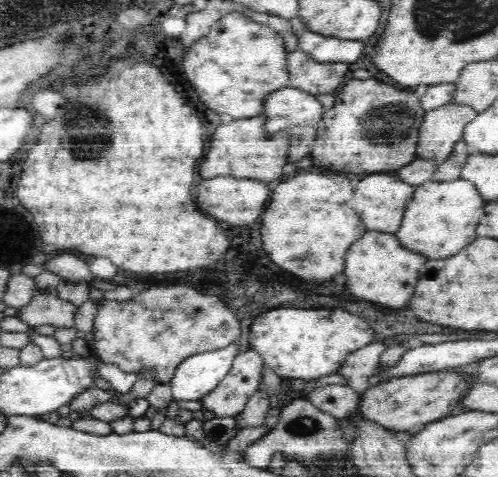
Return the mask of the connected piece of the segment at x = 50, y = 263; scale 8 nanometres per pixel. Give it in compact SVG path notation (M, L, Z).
M56 251L50 253L48 260L39 264L45 271L58 274L66 279L88 279L92 282L92 274L86 261L81 260L70 251Z

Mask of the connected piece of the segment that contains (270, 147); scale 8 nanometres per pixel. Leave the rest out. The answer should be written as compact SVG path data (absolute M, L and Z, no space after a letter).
M260 116L240 118L228 124L220 124L214 130L210 146L198 164L202 178L228 176L228 178L254 178L254 180L276 180L282 176L282 164L286 162L288 134L284 130L269 134L264 132Z

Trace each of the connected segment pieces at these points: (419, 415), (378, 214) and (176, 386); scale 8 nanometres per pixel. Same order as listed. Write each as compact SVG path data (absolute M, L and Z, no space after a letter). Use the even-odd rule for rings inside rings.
M480 361L428 372L410 373L372 383L364 392L362 411L365 418L376 420L396 432L420 428L455 414L478 382Z
M378 171L367 173L360 182L350 198L352 208L362 218L362 224L367 230L379 230L393 233L402 220L405 206L410 202L418 186L399 180L394 173Z
M232 341L226 346L221 346L214 350L189 354L176 365L173 377L171 378L173 398L198 401L200 397L203 397L209 390L212 390L228 374L234 357L237 357L239 353L238 344Z

